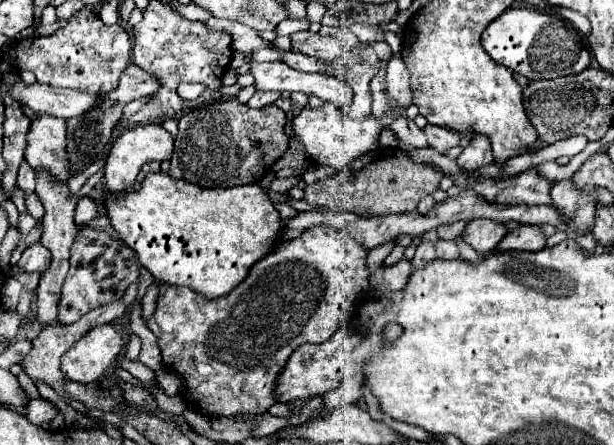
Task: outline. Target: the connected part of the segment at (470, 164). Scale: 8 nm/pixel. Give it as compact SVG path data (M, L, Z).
M478 135L458 157L458 165L468 171L474 173L476 169L490 165L492 159L492 149L490 149L490 141L484 135Z

